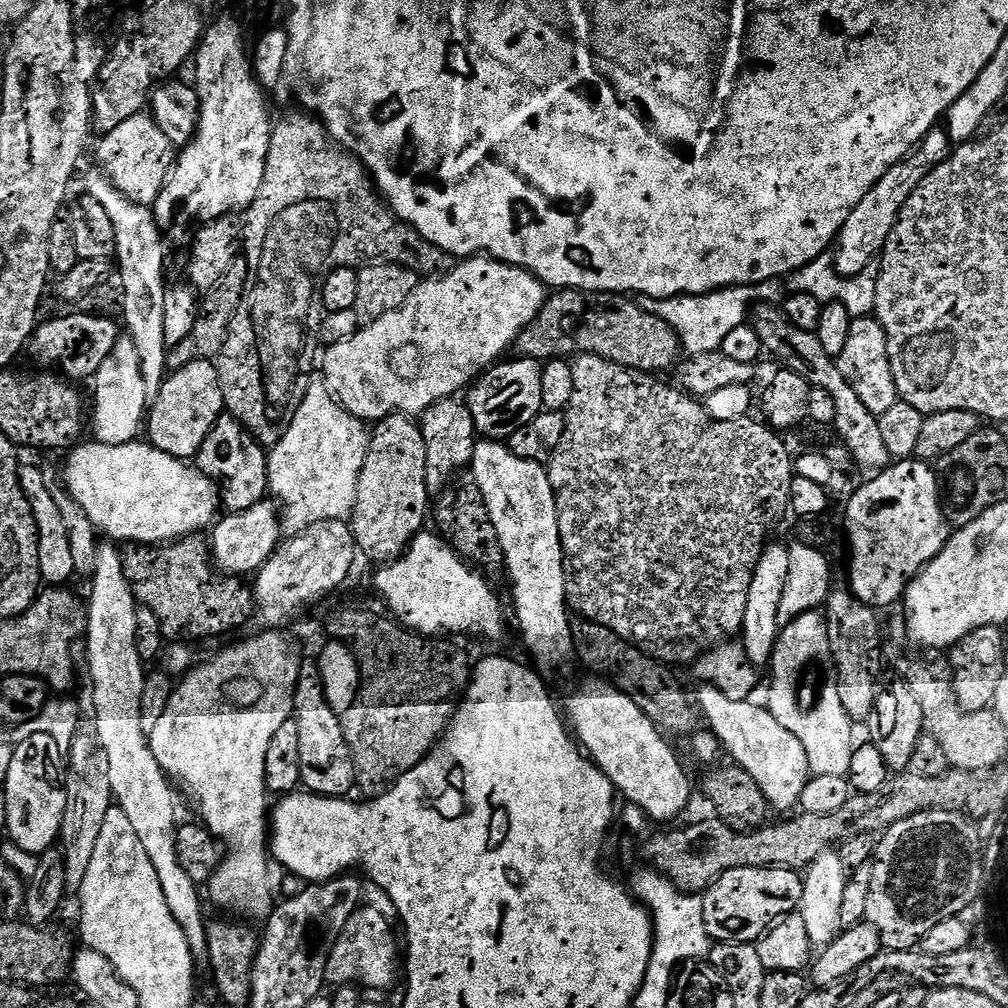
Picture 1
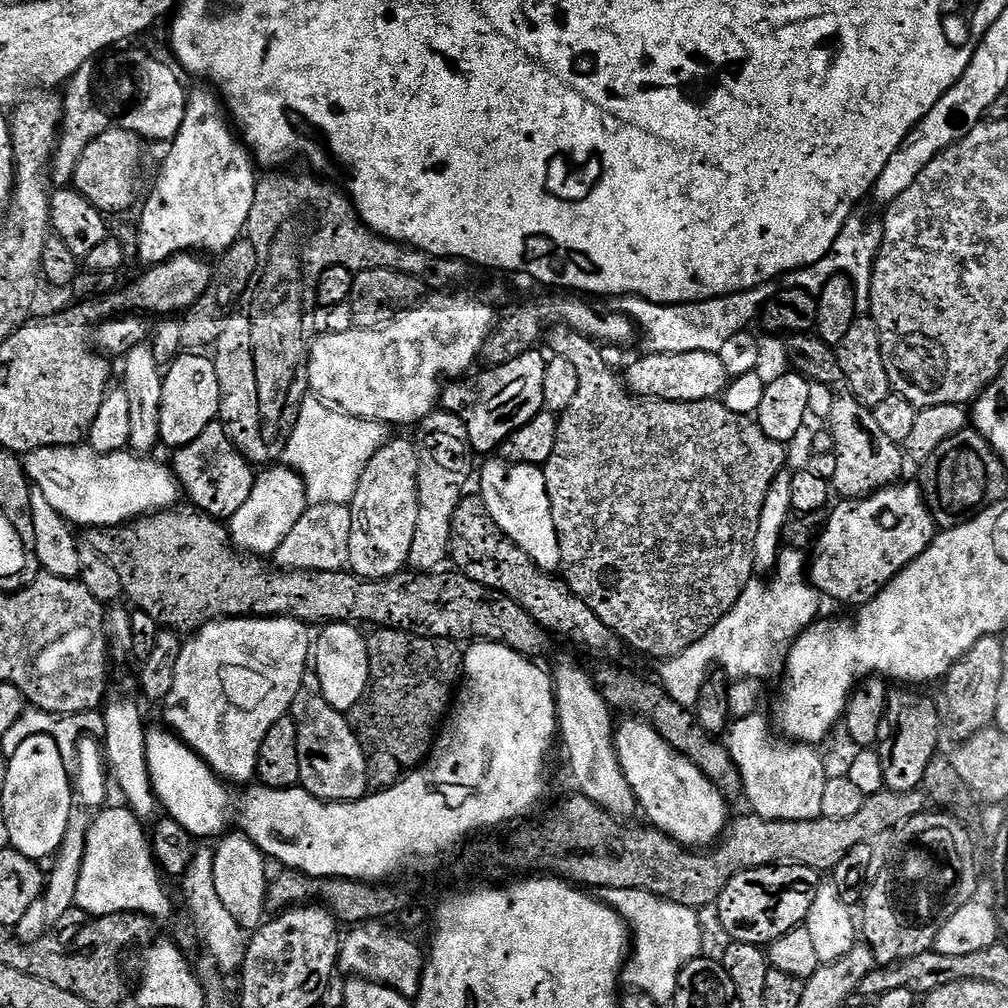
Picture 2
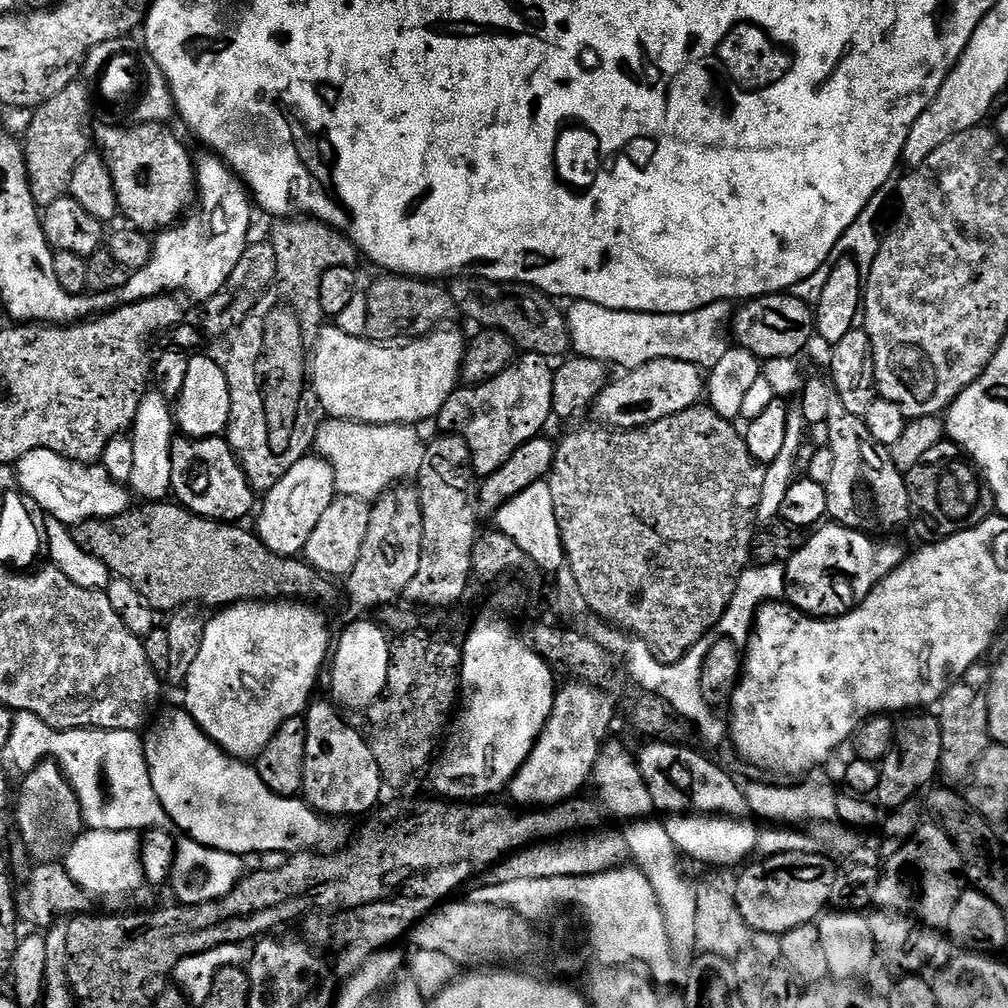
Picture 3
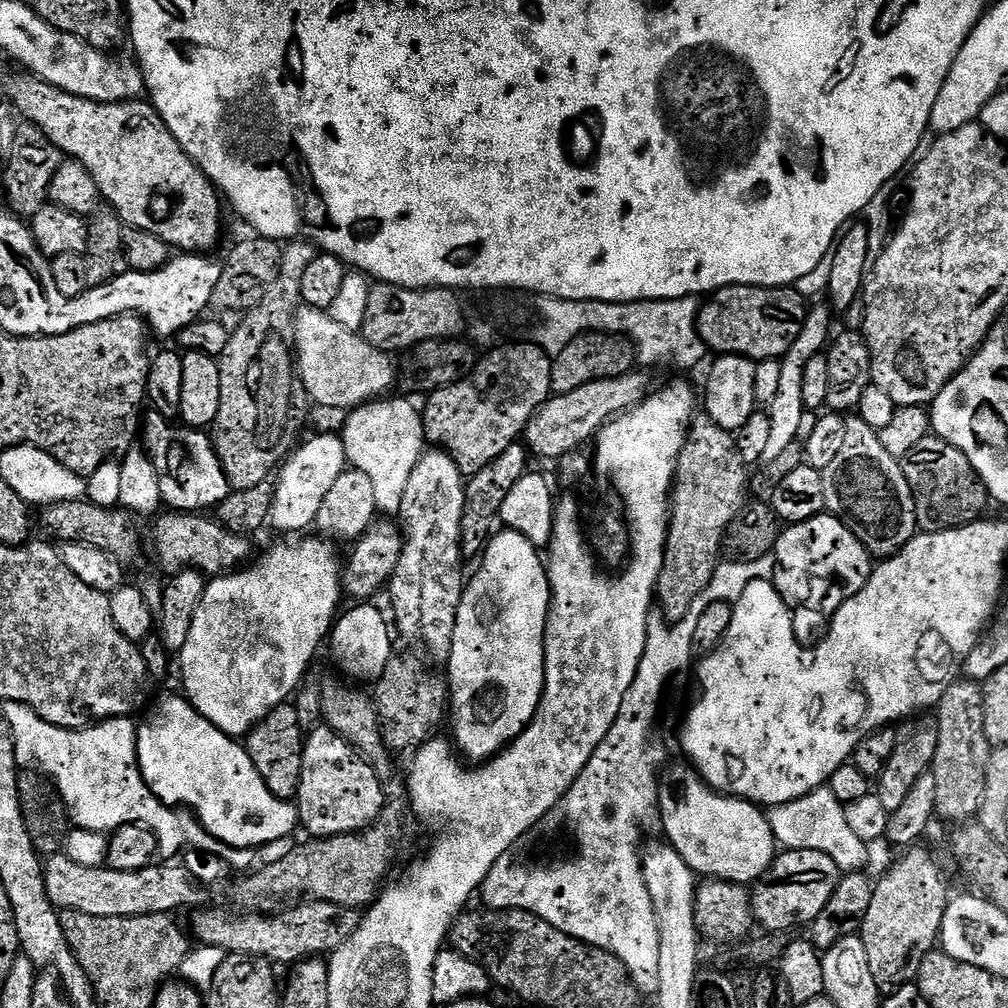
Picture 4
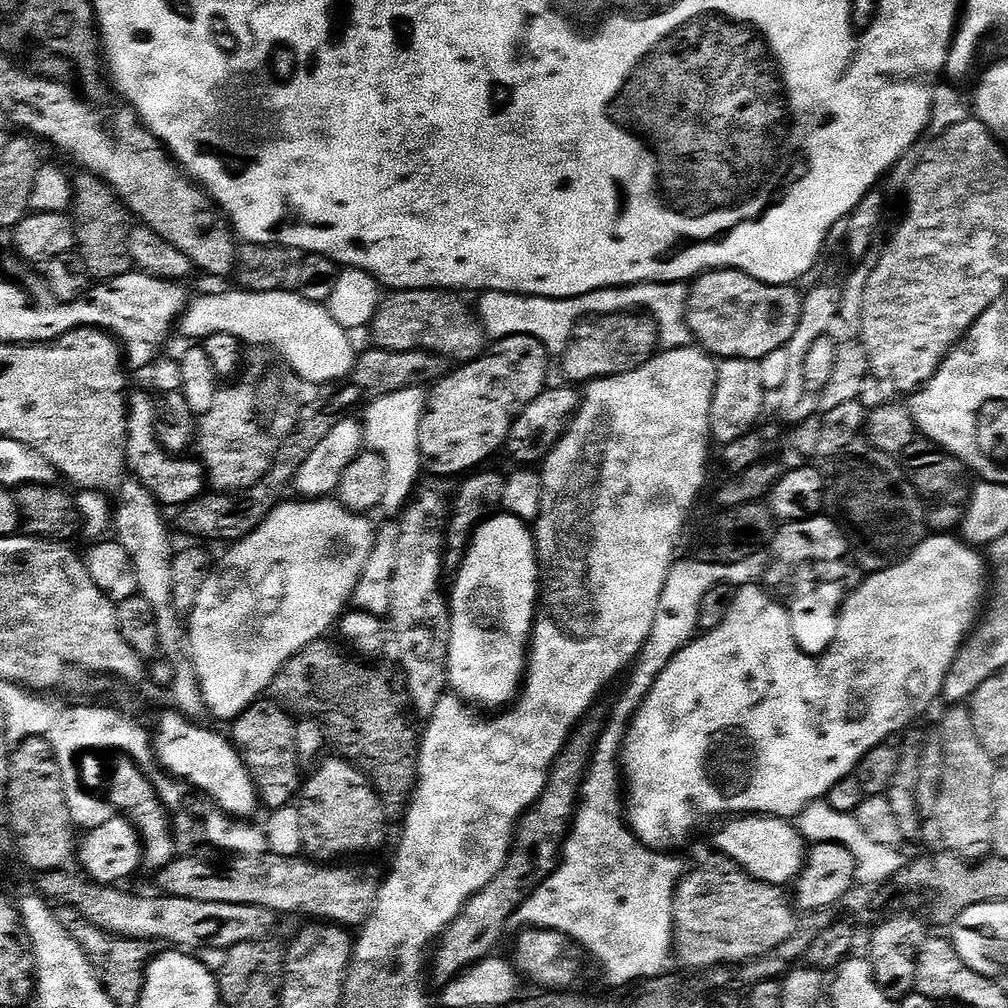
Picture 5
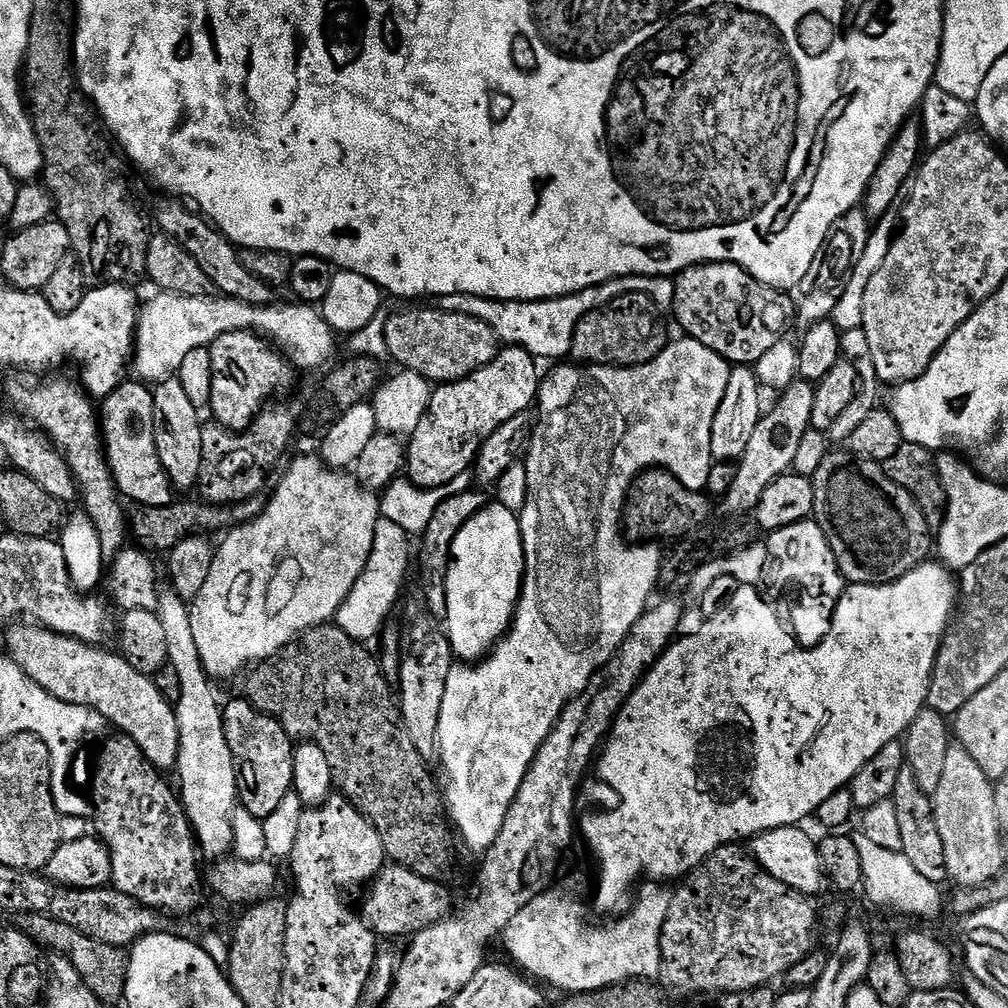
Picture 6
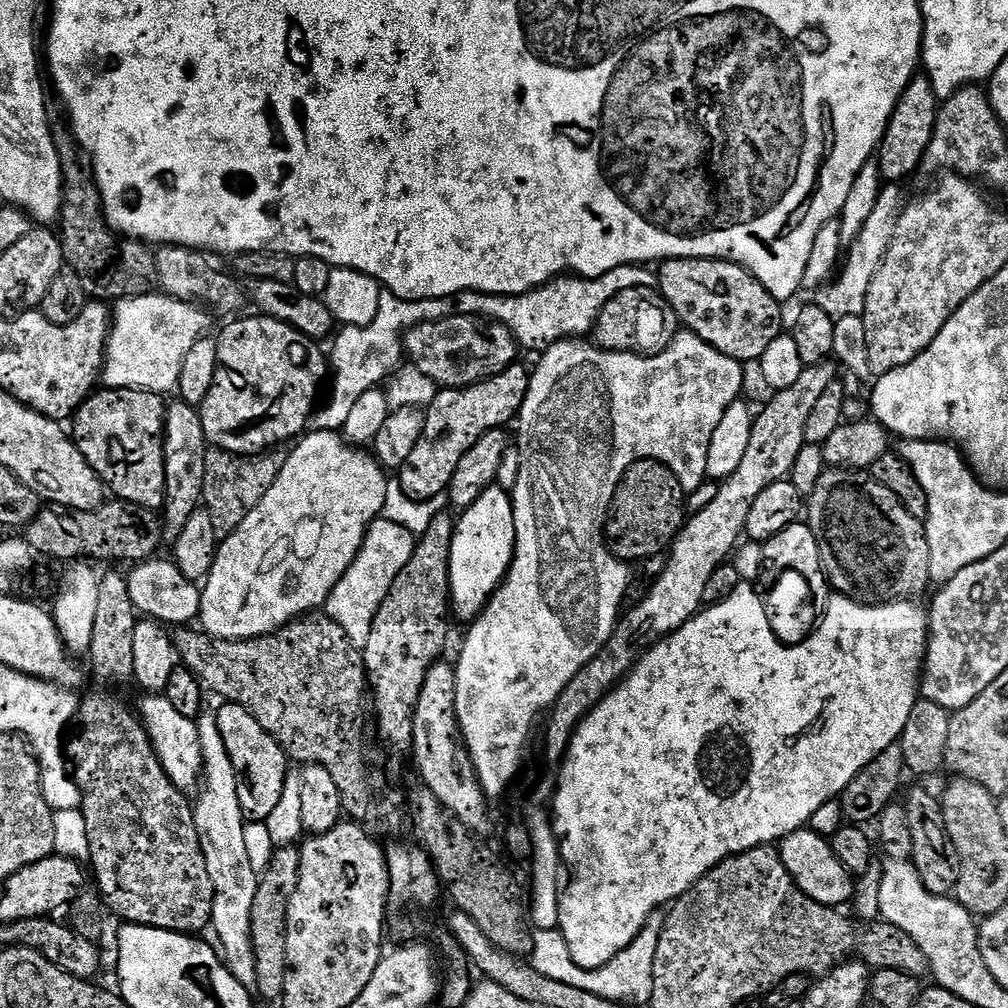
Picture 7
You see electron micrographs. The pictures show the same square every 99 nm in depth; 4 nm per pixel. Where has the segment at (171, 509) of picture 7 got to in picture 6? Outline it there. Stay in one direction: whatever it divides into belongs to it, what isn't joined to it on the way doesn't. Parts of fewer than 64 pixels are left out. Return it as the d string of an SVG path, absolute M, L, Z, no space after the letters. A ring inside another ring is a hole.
M178 378L161 380L155 385L152 393L154 398L154 442L158 450L158 458L168 475L173 489L184 491L184 494L197 487L200 483L202 470L202 434L205 425L200 424L201 409L190 402L190 397L182 387Z

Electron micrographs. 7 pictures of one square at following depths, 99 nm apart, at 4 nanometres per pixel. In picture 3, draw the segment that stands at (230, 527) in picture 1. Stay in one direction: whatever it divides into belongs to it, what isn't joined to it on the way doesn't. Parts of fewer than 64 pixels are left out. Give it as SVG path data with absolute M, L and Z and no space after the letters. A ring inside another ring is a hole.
M311 455L304 456L301 460L294 461L293 464L289 463L284 471L272 481L271 488L263 493L264 505L260 508L260 517L256 520L254 532L267 548L276 552L277 556L297 555L298 549L303 545L304 537L312 528L312 523L320 515L322 505L329 499L330 493L333 491L332 468L324 460L320 459L319 455Z

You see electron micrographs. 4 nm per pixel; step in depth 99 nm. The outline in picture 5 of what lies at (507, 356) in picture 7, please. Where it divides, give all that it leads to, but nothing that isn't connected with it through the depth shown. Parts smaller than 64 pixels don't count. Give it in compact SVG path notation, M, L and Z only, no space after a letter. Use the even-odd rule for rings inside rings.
M396 290L389 298L381 299L380 309L372 319L370 333L374 339L375 347L385 348L391 352L418 352L427 350L437 356L443 356L445 361L459 366L477 360L486 351L486 333L479 319L474 315L473 309L463 304L461 297L452 290L421 290L419 292L406 292Z

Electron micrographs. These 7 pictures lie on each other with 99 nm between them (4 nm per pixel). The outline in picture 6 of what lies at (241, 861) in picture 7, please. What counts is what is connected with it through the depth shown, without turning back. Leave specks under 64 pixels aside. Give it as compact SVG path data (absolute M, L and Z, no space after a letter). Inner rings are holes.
M164 590L156 603L156 617L162 622L166 633L168 663L178 670L178 682L182 682L182 692L174 705L178 734L180 735L180 788L178 795L184 805L184 812L191 824L199 851L212 858L224 858L233 851L233 813L238 808L236 795L236 767L226 742L224 713L221 701L216 701L213 681L204 669L198 646L194 643L194 626L190 626L190 608L178 593Z

